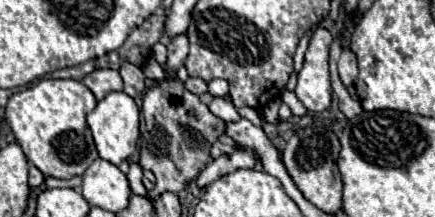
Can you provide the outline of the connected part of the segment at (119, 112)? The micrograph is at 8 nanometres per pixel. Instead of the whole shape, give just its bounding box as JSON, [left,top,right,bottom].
[88,92,140,166]

